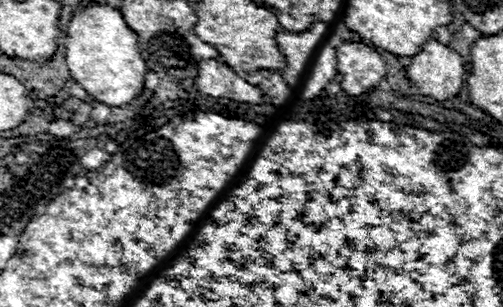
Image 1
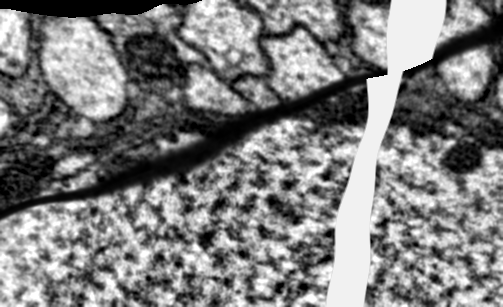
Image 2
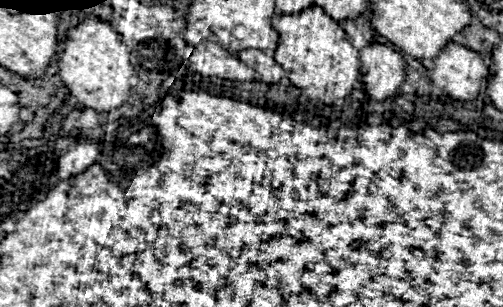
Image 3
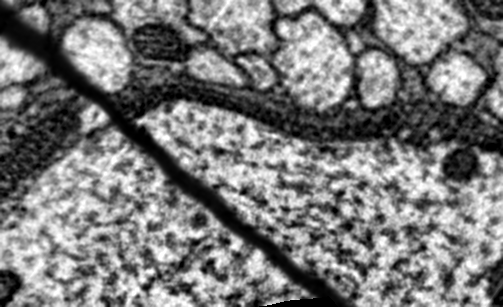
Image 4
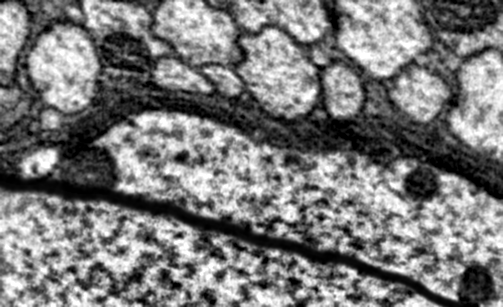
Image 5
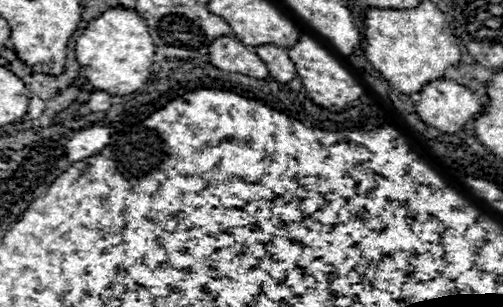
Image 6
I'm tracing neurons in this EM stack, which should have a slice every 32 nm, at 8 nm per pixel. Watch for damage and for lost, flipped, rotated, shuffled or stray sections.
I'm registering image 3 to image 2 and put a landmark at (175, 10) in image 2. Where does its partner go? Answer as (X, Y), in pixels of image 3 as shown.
(177, 13)

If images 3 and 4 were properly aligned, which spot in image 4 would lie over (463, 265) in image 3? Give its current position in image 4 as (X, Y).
(446, 282)

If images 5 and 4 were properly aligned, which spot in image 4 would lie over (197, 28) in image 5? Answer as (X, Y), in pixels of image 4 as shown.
(236, 15)

